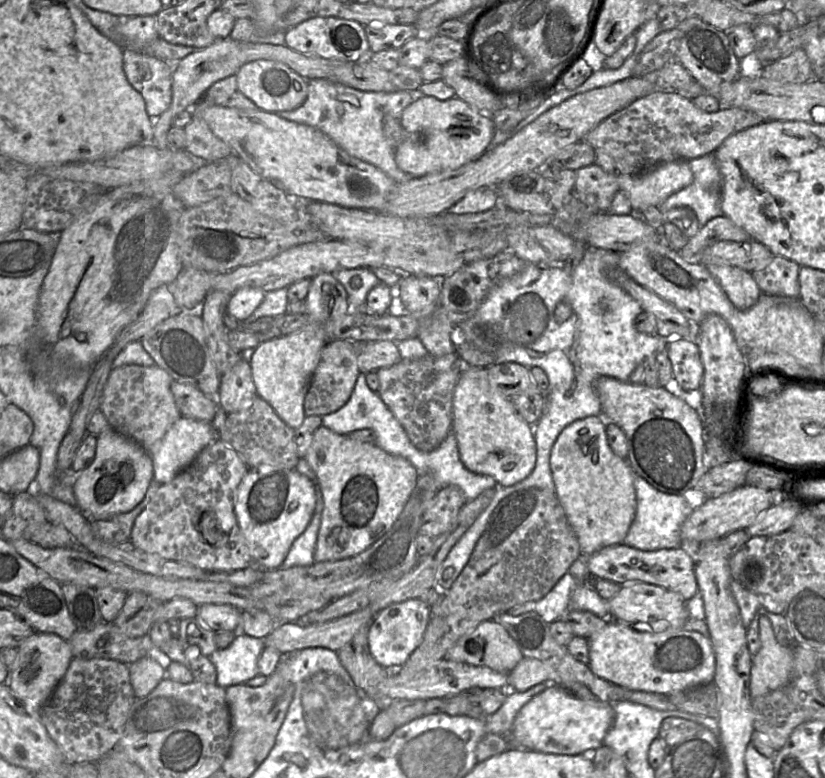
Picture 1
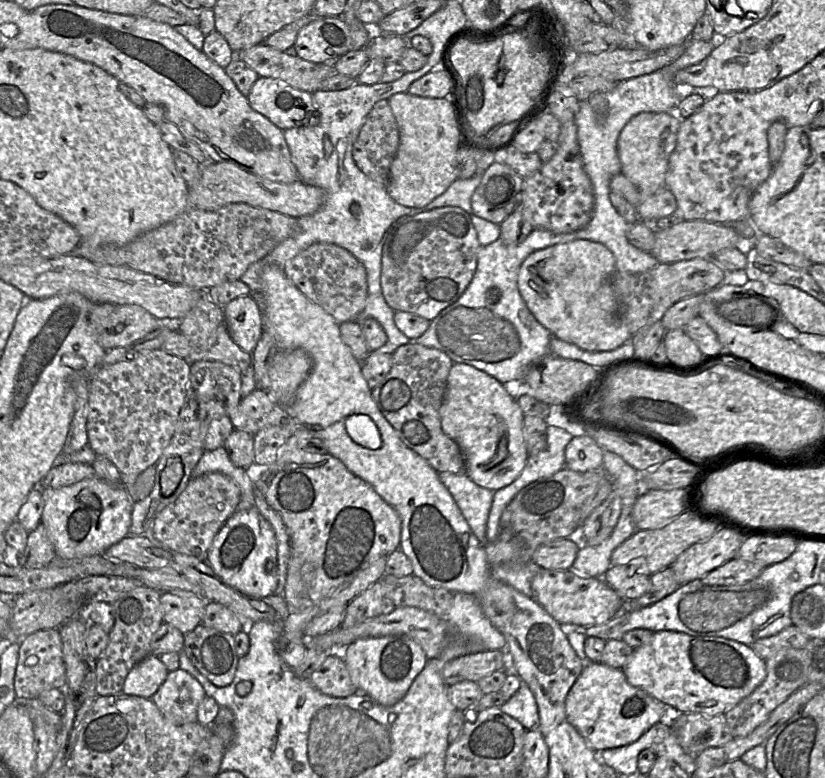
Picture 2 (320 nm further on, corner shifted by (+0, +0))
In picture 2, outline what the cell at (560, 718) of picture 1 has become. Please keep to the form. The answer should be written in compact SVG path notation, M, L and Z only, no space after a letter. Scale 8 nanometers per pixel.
M589 662L565 699L567 721L594 751L617 748L636 741L669 715L669 707L643 690L630 685L622 669Z

